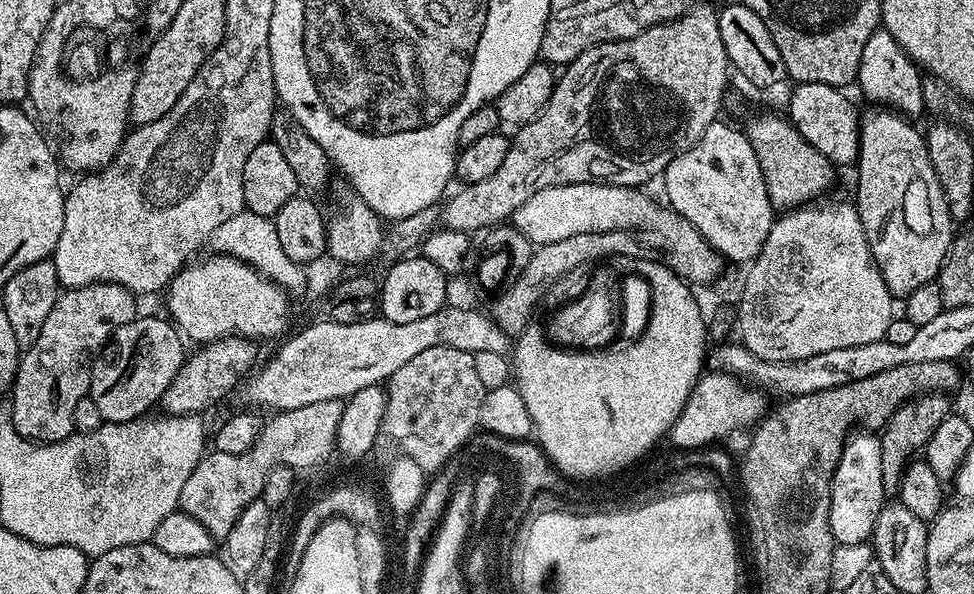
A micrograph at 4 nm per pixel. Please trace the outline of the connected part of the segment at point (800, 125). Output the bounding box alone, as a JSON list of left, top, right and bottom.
[786,82,861,166]

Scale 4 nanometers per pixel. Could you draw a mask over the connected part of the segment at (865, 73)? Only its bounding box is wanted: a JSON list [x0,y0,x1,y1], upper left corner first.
[855,30,925,118]

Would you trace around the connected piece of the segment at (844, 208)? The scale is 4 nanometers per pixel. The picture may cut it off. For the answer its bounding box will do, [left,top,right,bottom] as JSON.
[740,199,894,362]

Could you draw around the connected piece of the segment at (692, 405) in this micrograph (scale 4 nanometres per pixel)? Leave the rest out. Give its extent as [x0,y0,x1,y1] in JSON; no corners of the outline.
[669,371,766,451]

